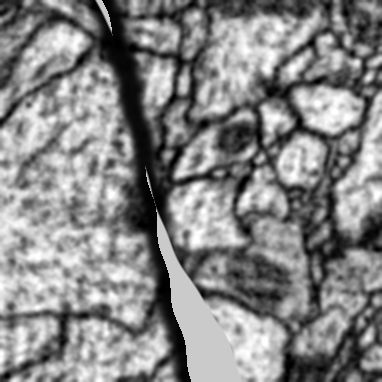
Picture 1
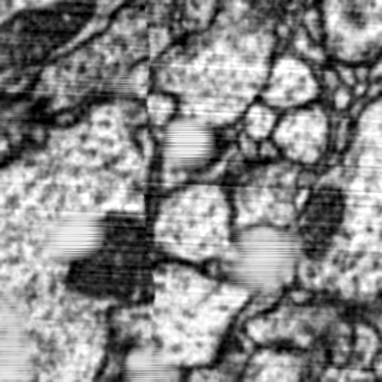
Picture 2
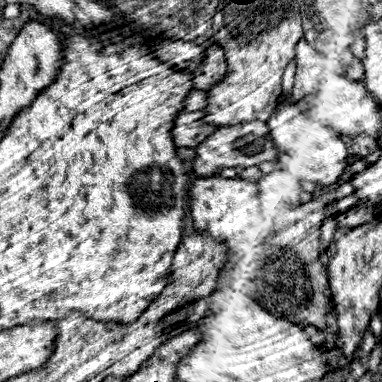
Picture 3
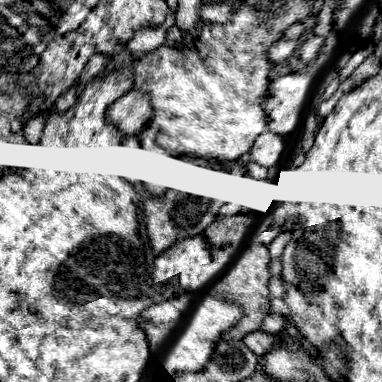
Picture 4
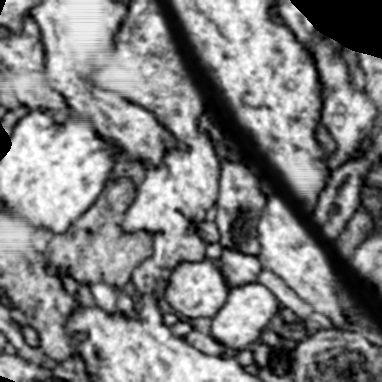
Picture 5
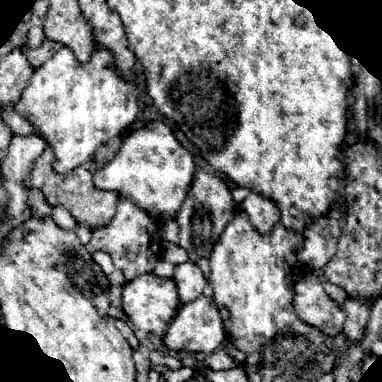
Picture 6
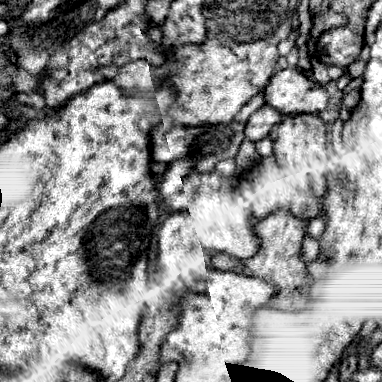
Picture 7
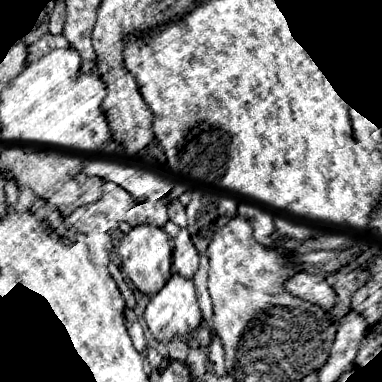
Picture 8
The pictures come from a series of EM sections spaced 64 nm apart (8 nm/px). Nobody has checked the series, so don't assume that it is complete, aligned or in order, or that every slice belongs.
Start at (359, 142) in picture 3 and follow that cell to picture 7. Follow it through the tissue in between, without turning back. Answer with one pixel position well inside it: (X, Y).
(351, 100)

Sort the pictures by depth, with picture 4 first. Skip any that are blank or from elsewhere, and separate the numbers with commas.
4, 2, 6, 7, 8, 5, 1, 3

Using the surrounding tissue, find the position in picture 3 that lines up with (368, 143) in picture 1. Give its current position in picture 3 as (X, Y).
(381, 138)

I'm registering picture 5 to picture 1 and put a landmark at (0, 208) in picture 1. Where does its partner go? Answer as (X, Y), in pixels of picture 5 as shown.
(218, 31)

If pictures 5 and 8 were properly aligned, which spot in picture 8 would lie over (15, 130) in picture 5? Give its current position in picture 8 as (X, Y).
(43, 59)

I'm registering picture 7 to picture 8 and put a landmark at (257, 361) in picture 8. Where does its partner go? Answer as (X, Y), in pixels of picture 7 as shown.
(271, 6)

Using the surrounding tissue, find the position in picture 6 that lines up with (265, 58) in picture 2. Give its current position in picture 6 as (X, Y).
(236, 321)

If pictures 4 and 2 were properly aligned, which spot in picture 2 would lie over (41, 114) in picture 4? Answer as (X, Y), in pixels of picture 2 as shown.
(49, 123)

